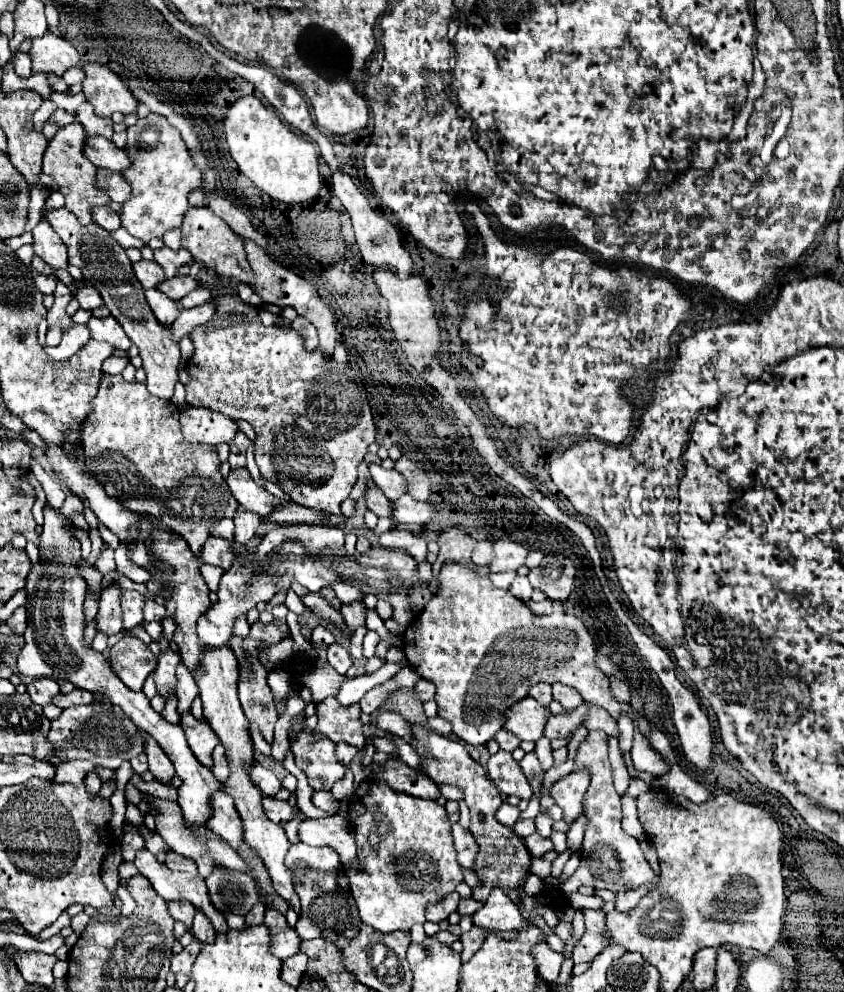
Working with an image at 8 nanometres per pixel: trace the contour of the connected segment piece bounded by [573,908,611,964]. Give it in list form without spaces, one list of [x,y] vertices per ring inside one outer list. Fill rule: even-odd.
[[[589,908],[581,909],[585,917],[585,934],[579,940],[579,944],[573,950],[573,960],[575,964],[579,962],[589,962],[593,960],[597,954],[601,954],[605,950],[605,946],[611,942],[605,936],[605,914],[599,910]]]

